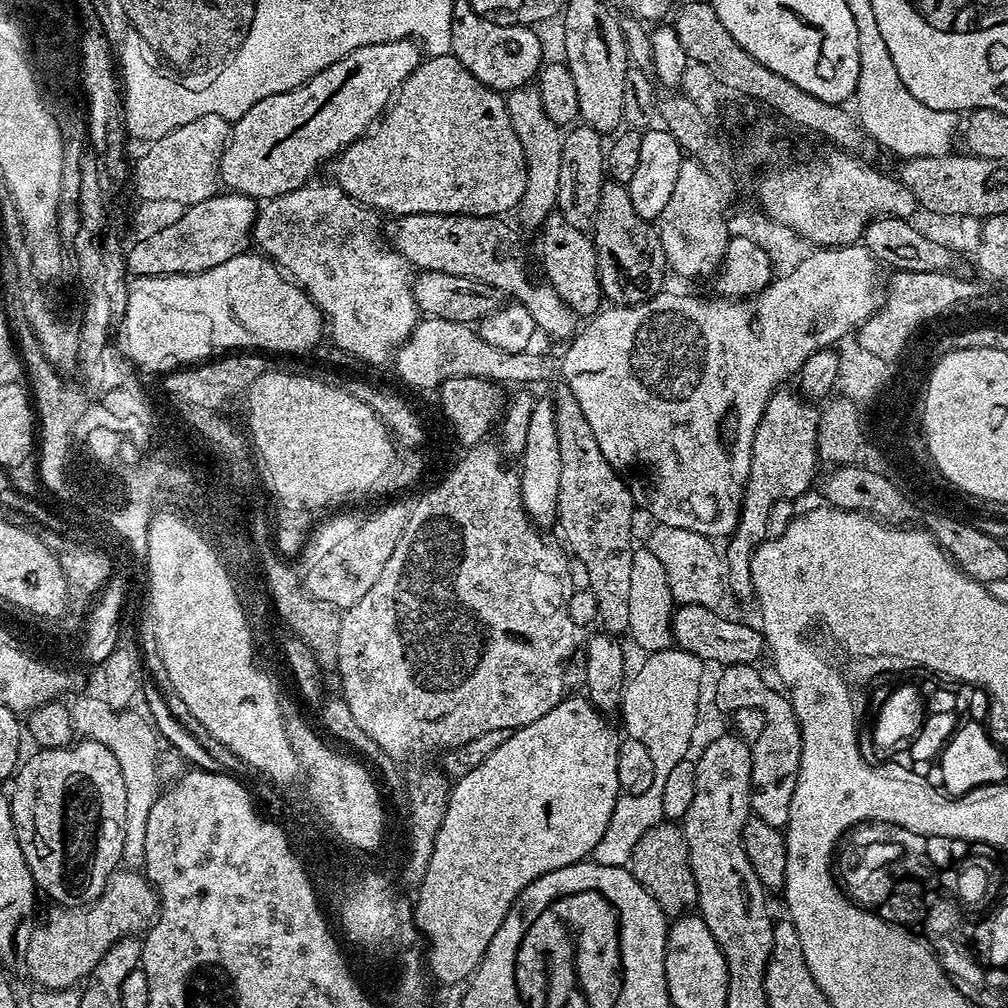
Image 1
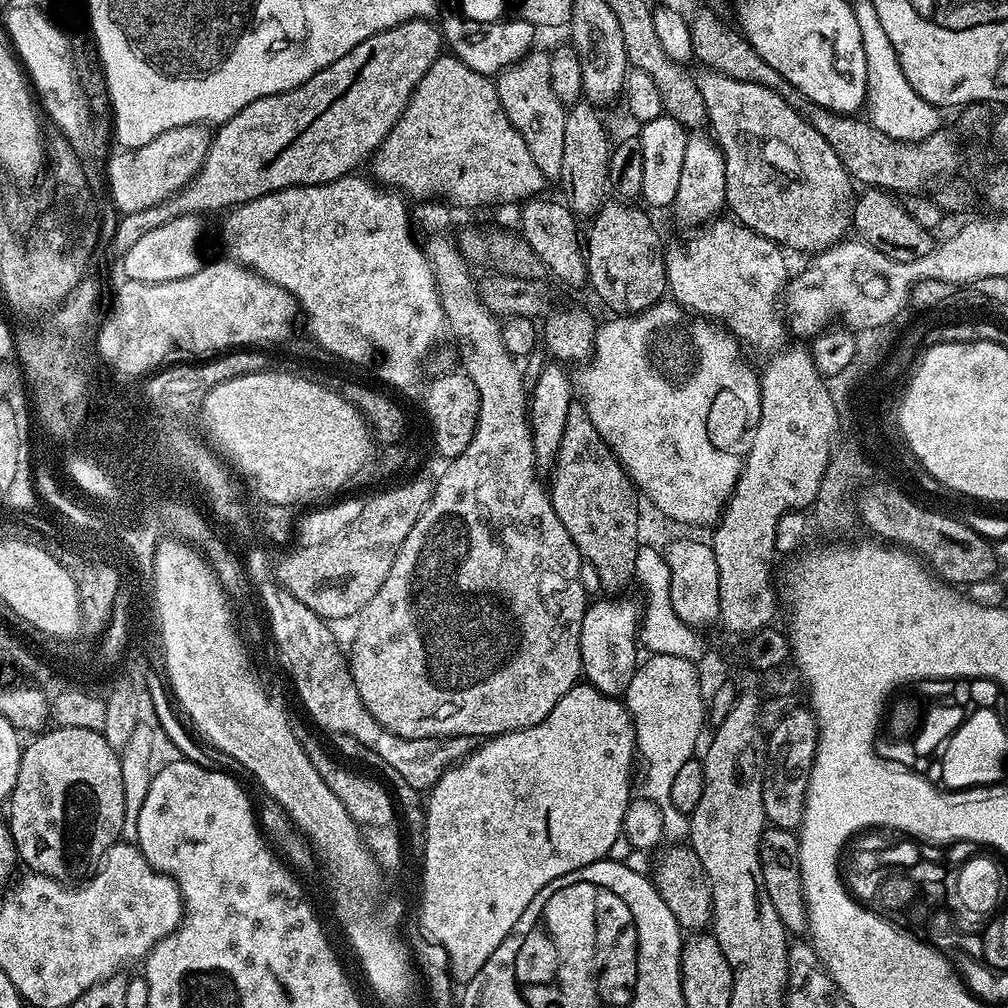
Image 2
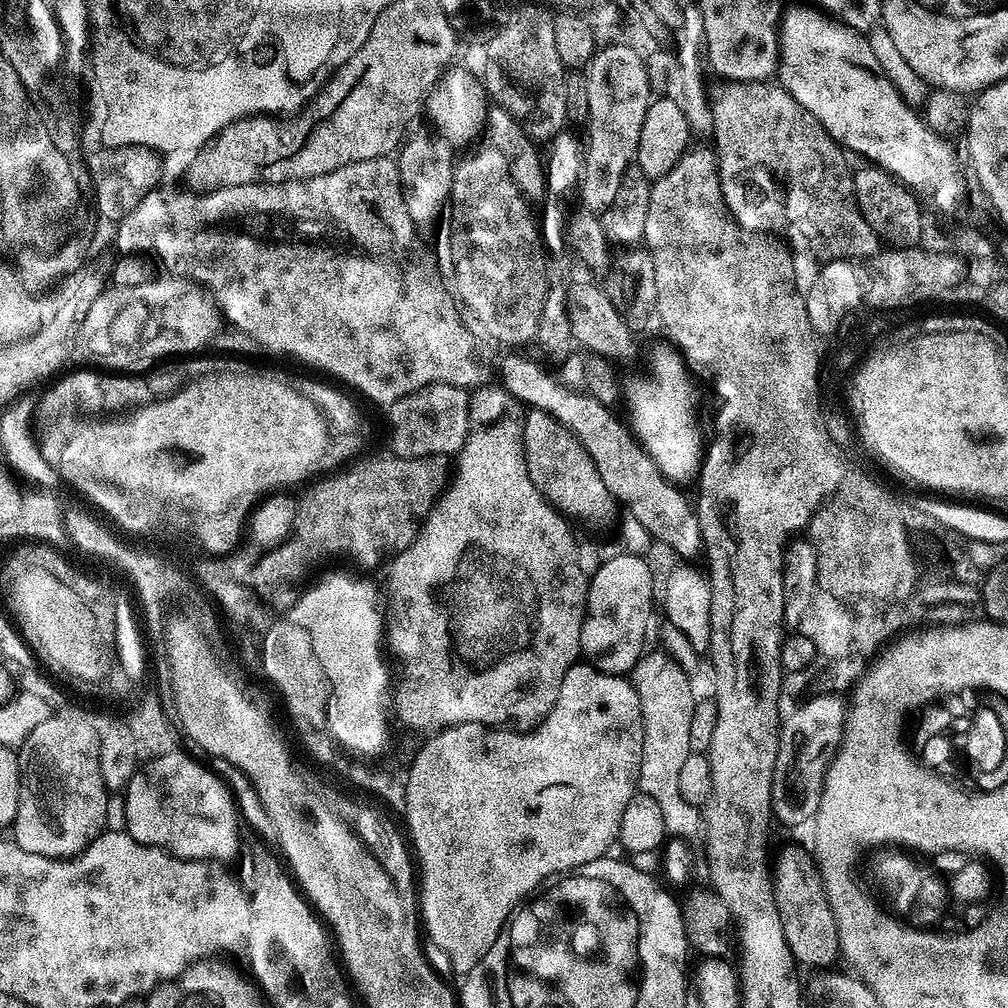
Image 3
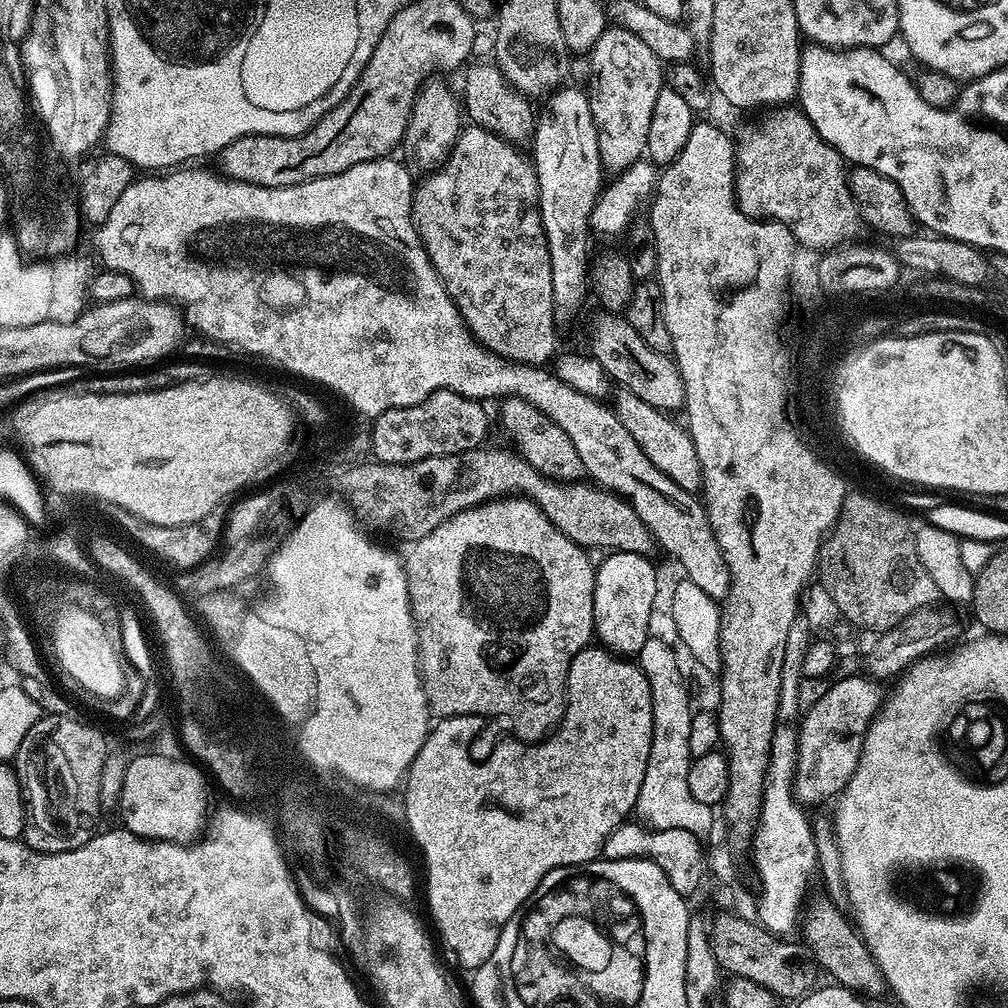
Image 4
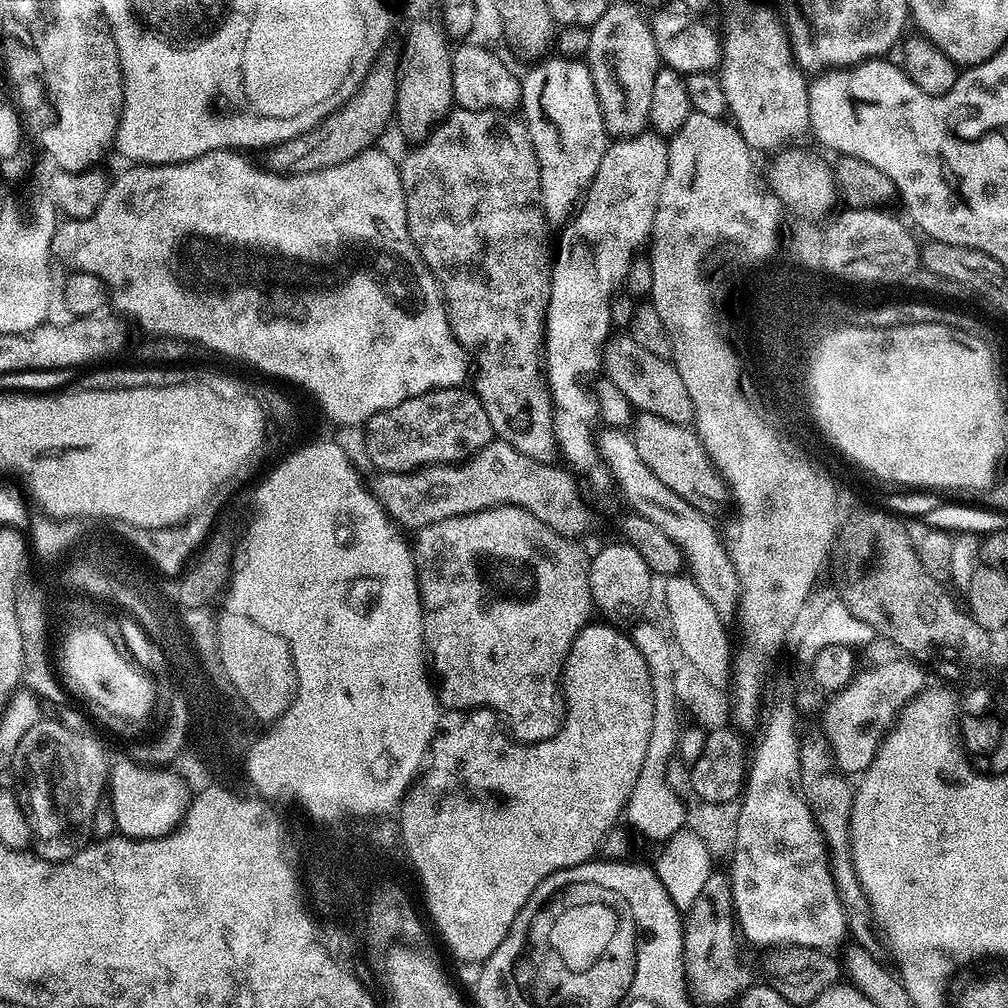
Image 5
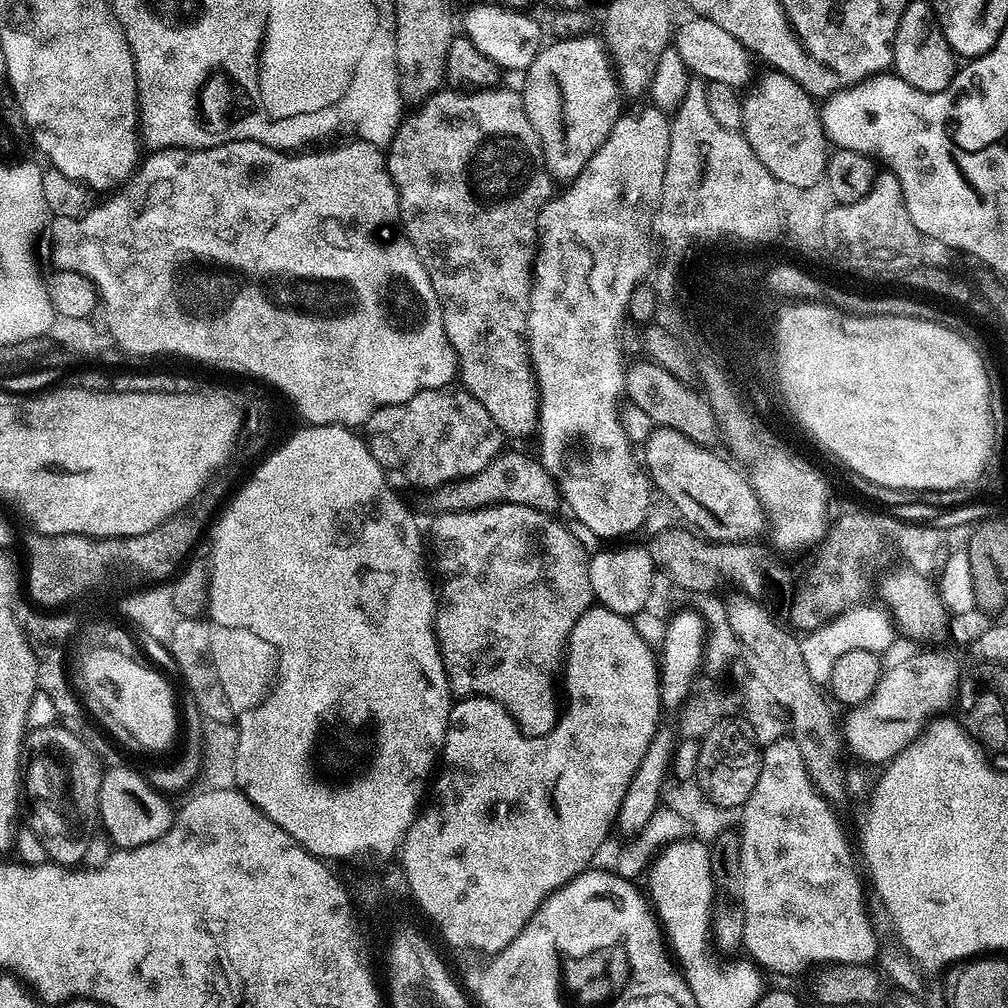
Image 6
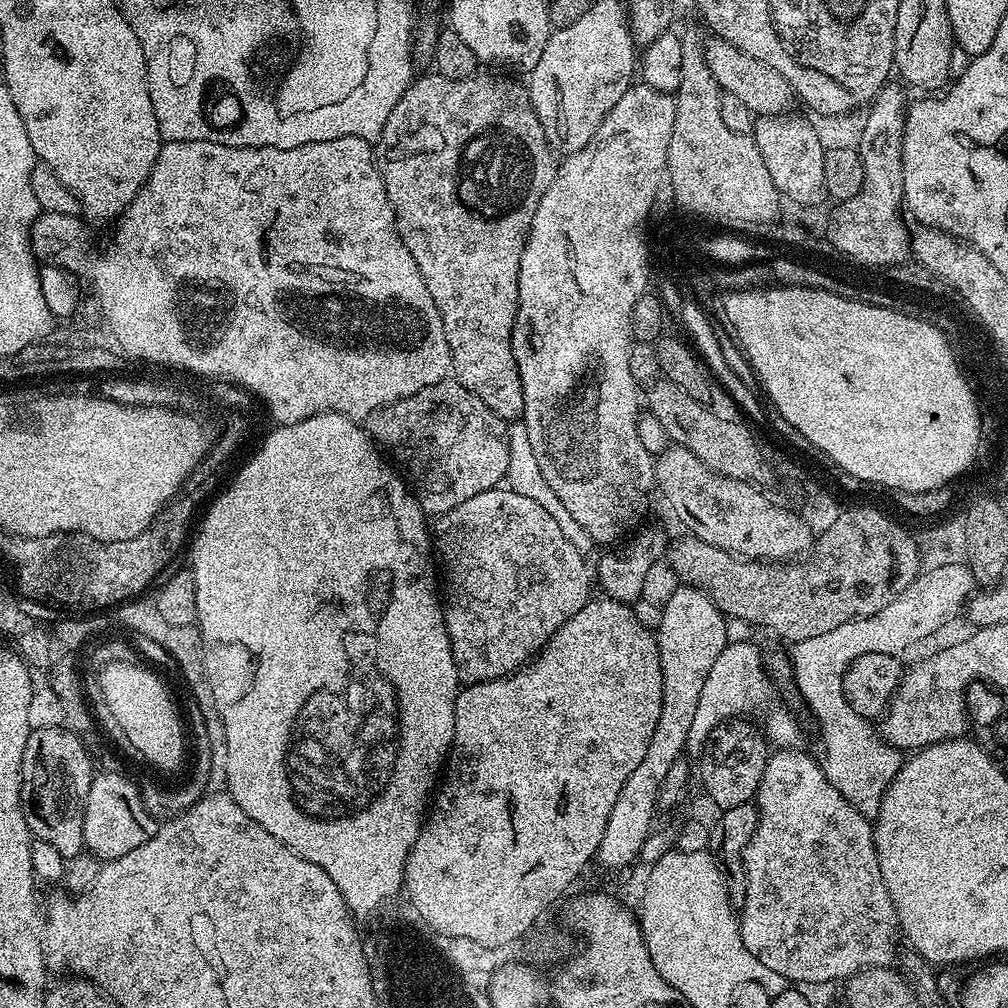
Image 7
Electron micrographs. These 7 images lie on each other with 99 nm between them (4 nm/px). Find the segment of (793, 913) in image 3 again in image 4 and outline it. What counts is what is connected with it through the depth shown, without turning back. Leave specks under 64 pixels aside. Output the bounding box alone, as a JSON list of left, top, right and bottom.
[802,894,885,997]

